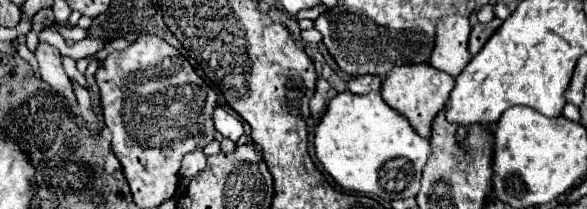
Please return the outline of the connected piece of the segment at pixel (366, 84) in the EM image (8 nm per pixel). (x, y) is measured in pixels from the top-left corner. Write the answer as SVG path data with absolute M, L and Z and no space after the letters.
M355 75L347 81L347 89L357 95L365 95L369 91L379 91L381 89L381 77L377 75Z

